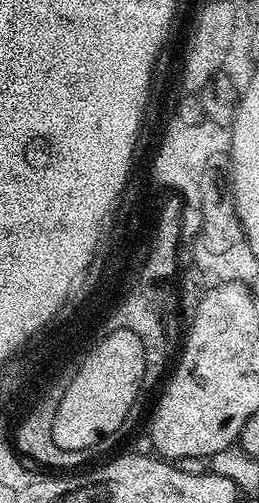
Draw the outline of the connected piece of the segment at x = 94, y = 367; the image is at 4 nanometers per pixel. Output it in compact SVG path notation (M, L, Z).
M110 332L97 342L65 385L58 412L54 412L54 444L70 450L88 449L99 447L103 438L111 439L130 412L133 399L128 394L141 393L145 371L146 352L134 332Z

